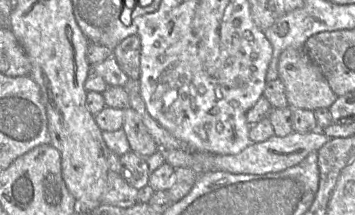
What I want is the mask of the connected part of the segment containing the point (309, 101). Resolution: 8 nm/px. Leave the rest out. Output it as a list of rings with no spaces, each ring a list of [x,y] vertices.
[[[286,48],[279,56],[278,76],[285,86],[285,94],[292,109],[316,110],[329,108],[337,99],[320,69],[309,59],[304,48]]]

